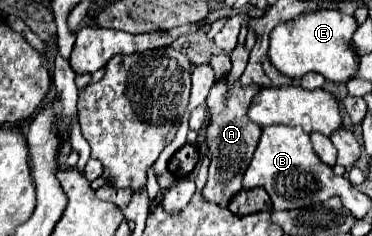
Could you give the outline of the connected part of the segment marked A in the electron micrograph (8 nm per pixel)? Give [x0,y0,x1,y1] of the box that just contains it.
[202,81,262,209]

